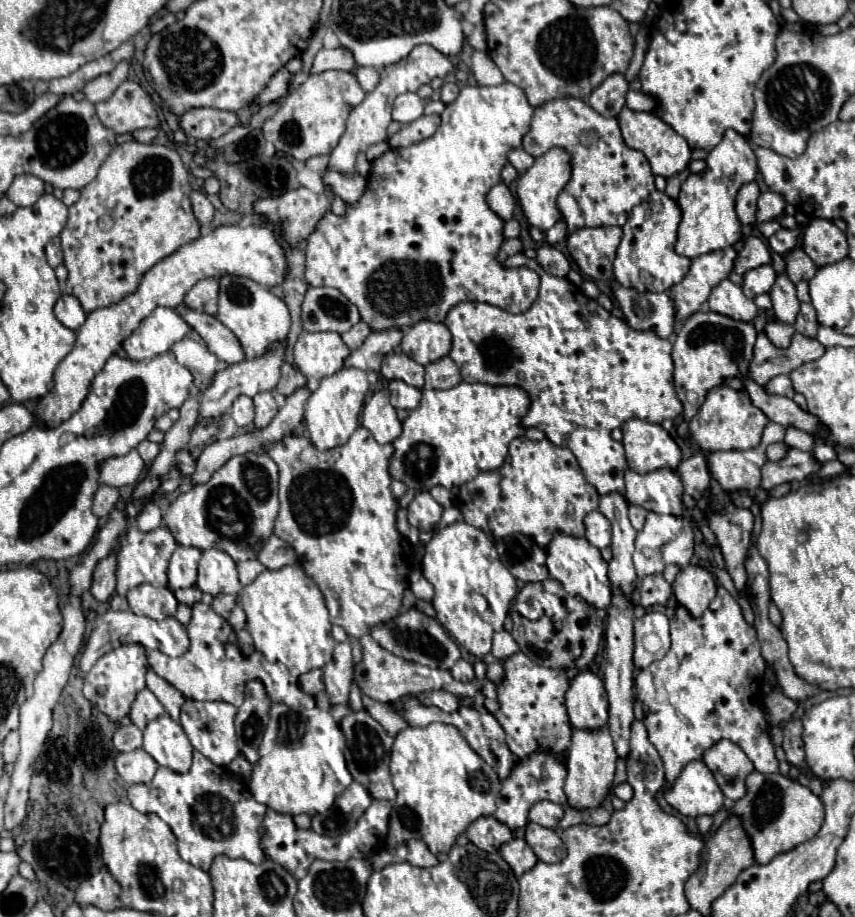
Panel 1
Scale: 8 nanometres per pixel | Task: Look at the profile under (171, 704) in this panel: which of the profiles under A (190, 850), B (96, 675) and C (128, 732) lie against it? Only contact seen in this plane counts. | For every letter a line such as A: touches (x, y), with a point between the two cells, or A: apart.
A: apart
B: touches (144, 679)
C: apart

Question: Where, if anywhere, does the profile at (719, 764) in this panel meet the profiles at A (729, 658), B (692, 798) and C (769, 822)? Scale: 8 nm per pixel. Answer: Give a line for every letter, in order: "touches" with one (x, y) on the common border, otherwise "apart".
A: touches (737, 746)
B: touches (715, 779)
C: touches (746, 787)

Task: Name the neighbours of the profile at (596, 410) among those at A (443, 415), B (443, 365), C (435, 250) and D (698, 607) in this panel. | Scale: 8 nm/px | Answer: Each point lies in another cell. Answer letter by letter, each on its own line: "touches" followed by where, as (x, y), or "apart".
A: touches (507, 386)
B: touches (457, 367)
C: touches (499, 306)
D: apart

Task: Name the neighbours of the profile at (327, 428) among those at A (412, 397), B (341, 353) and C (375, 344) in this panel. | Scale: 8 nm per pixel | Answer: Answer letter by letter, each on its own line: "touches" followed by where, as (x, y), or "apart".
A: apart
B: touches (331, 374)
C: touches (356, 367)

